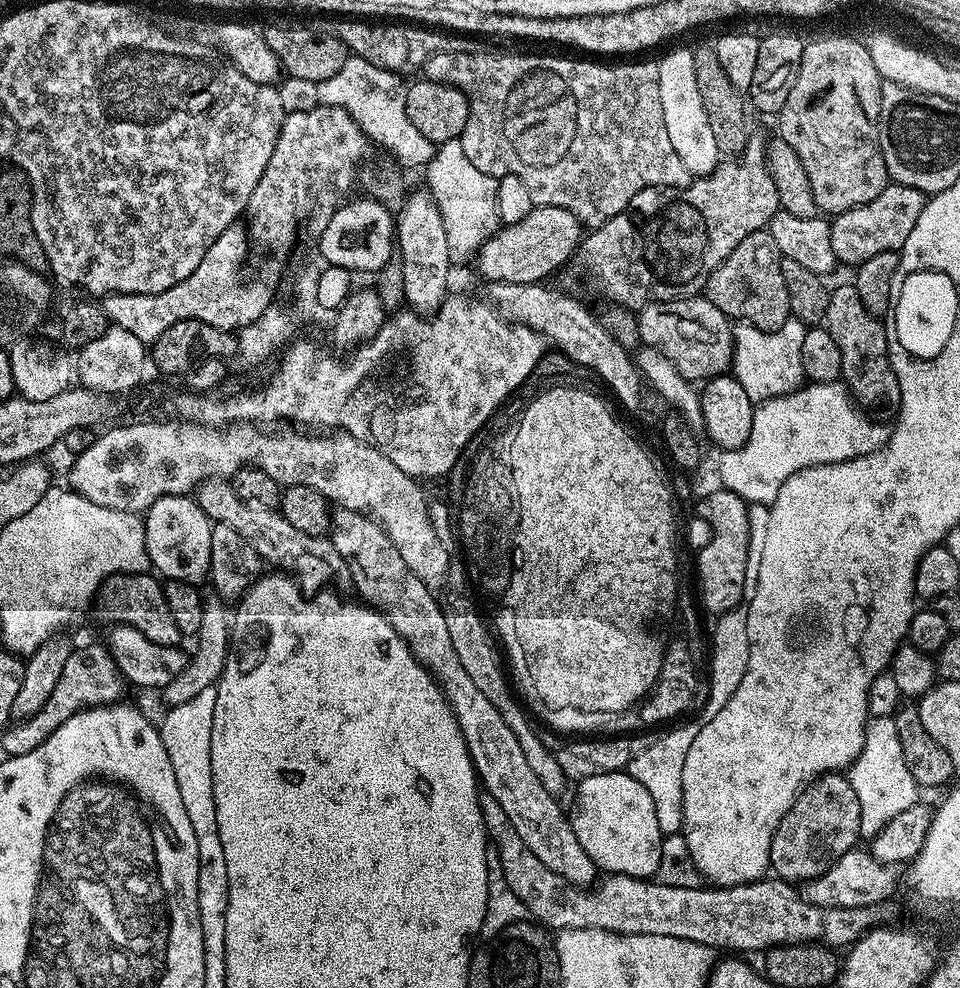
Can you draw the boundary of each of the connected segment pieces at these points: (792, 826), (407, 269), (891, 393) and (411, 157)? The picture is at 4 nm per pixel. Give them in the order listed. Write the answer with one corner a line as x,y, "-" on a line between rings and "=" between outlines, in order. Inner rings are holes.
830,772
826,776
817,776
812,783
801,788
800,795
796,797
782,822
778,822
778,830
774,830
774,842
770,842
771,871
793,886
813,880
830,870
830,866
834,866
834,862
838,862
842,854
853,851
857,847
856,840
860,839
858,794
854,794
854,786
850,786
847,775
=
412,192
408,200
406,196
401,203
394,222
394,244
398,249
398,262
402,266
402,286
407,307
427,318
448,299
448,279
454,267
450,246
446,242
446,226
438,206
432,201
431,192
=
855,283
840,284
829,291
822,324
830,338
838,342
838,351
842,354
842,383
857,405
873,413
895,413
900,406
900,387
888,357
888,329
881,317
866,310
=
349,55
348,61
336,74
330,74
330,78
315,85
314,92
319,103
338,106
349,112
373,145
381,144
388,151
396,152
406,167
423,169
434,158
437,145
418,134
414,122
410,122
410,114
406,114
408,84
403,75
382,70
362,58

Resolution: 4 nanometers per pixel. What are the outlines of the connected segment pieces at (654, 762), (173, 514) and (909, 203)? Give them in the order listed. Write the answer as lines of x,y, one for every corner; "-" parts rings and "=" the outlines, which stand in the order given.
684,724
673,732
665,734
661,740
653,739
646,750
642,750
632,759
626,771
650,793
654,801
654,814
658,814
658,826
665,834
679,833
684,827
684,803
682,802
682,766
686,763
686,750
698,734
700,724
=
191,495
163,496
158,498
143,513
144,533
148,559
154,565
155,571
165,581
181,580
187,584
203,585
209,579
210,538
212,537
213,521
197,506
=
889,182
882,190
882,194
878,194
878,198
870,198
870,202
854,210
839,213
831,221
833,250
837,261
841,265
859,266
866,262
866,258
874,258
874,254
899,252
906,238
910,238
910,230
914,230
918,214
922,214
925,199
923,192
910,186

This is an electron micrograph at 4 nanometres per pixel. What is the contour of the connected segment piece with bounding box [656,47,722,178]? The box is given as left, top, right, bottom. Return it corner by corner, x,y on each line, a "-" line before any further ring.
690,47
676,48
658,60
658,92
662,94
662,118
666,118
666,134
682,158
682,166
690,170
693,178
710,176
722,162
714,130
710,130
710,118
706,118
706,106
702,106
702,94
698,91
698,74
694,66
695,51

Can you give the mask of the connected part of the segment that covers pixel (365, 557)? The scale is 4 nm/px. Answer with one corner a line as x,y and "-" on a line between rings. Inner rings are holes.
337,509
332,515
328,536
332,542
332,547
338,550
339,556
344,560
349,577
352,576
352,580
361,594
359,597
383,612
391,625
394,626
395,632
407,642
415,659
436,677
437,684
444,692
444,697
452,706
452,712
455,714
459,729
462,730
472,764
476,768
479,783
483,786
485,793
492,796
502,806
502,810
506,811
508,821
514,826
515,832
522,838
522,842
537,855
538,860
544,866
549,867
550,870
554,871
554,874
558,874
569,884
583,888
593,885
598,876
596,864
578,842
571,819
567,816
565,809
563,812
558,804
560,803
559,799
550,795
542,786
542,782
535,777
534,770
527,765
526,754
523,753
521,743
518,742
517,735
510,729
509,723
502,718
498,708
494,706
490,698
487,698
486,694
482,693
482,690
478,689
478,686
471,681
470,674
463,669
462,662
458,659
458,652
450,639
450,630
447,629
443,607
439,599
436,600
435,596
437,595
433,589
428,588
414,574
410,566
407,566
406,562
403,561
402,554
399,553
394,542
390,541
390,536
368,516
348,509

